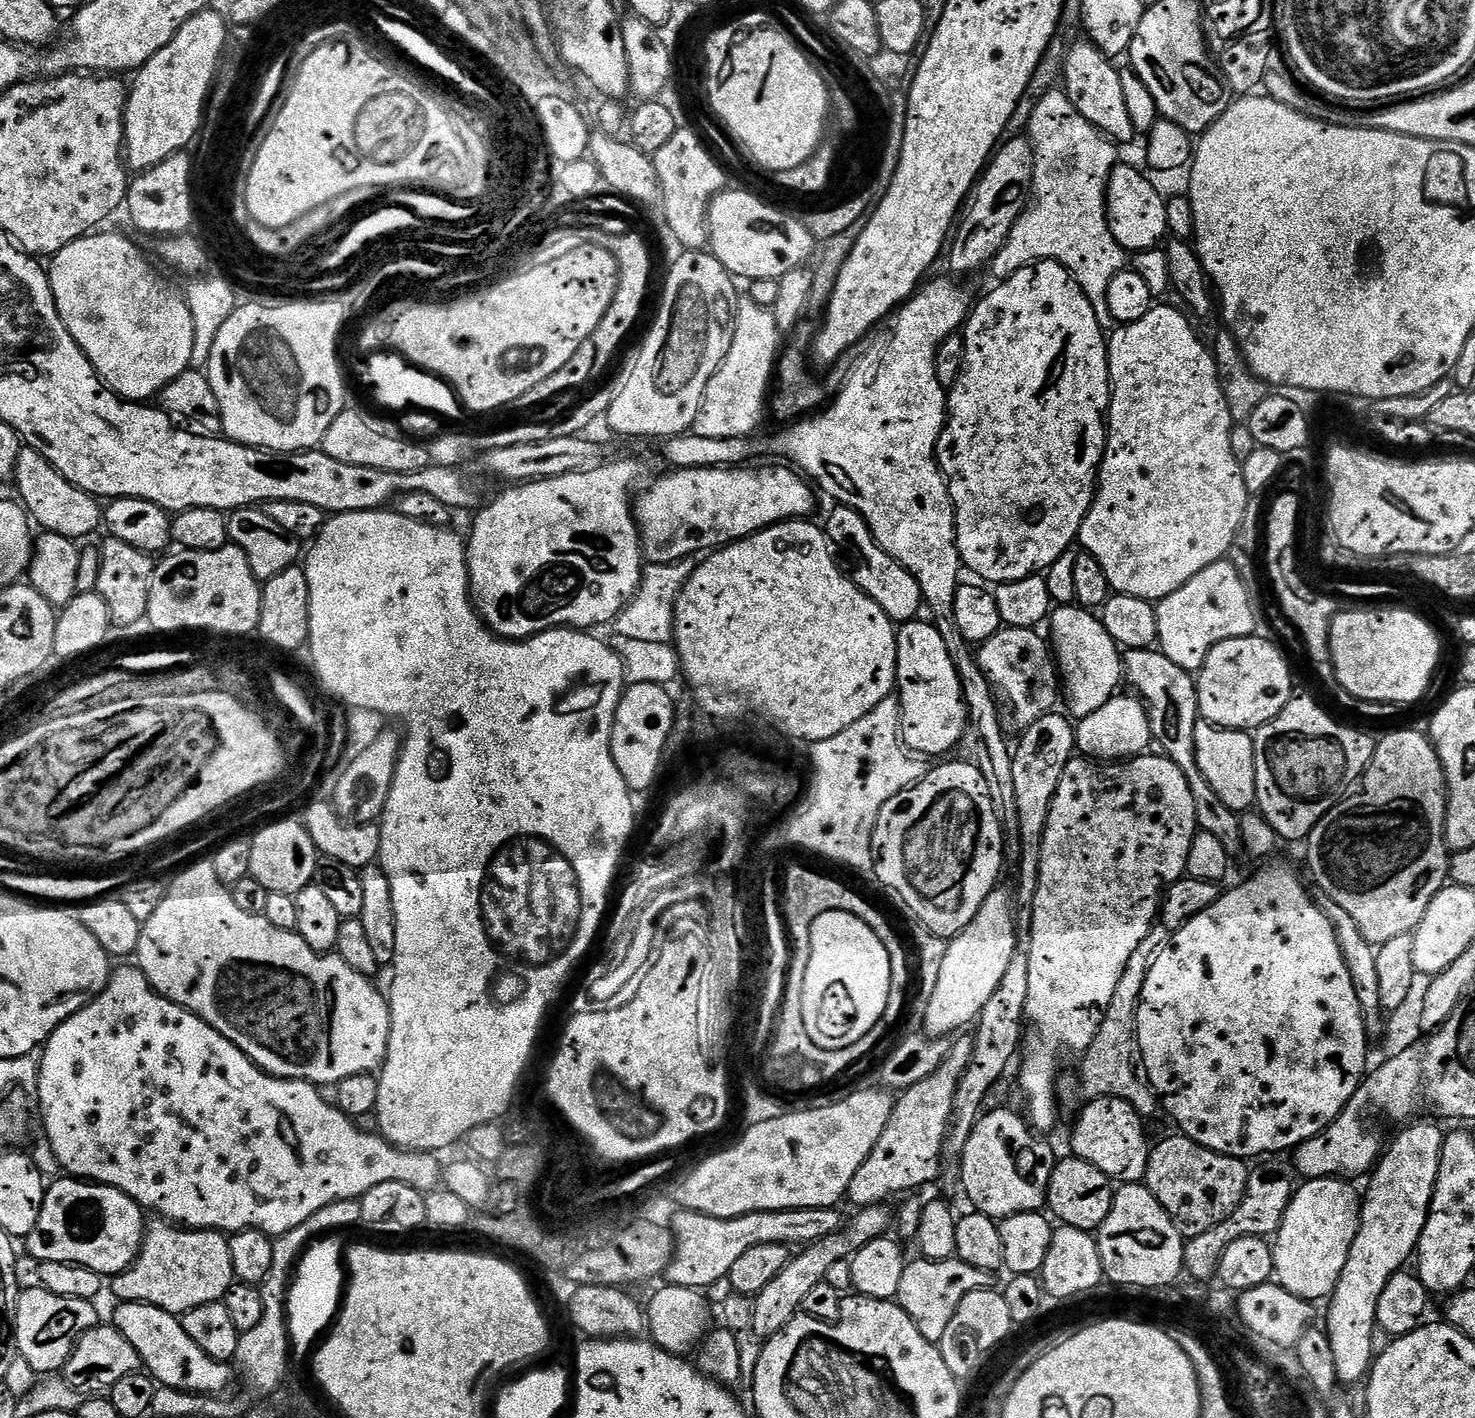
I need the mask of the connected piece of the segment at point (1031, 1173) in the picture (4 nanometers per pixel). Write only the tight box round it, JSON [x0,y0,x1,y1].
[958,1106,1058,1218]

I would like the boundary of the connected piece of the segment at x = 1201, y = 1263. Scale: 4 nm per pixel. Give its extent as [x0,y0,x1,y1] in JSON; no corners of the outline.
[1184,1159,1294,1282]

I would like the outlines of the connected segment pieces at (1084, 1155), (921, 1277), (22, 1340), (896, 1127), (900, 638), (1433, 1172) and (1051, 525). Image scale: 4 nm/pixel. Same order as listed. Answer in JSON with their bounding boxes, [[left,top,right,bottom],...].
[[1071,1096,1150,1185],[895,1258,993,1345],[16,1287,101,1374],[847,1035,973,1209],[896,620,968,758],[1326,1119,1446,1385],[936,260,1112,586]]

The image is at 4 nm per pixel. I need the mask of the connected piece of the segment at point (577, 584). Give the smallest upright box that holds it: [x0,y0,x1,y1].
[466,458,646,640]

